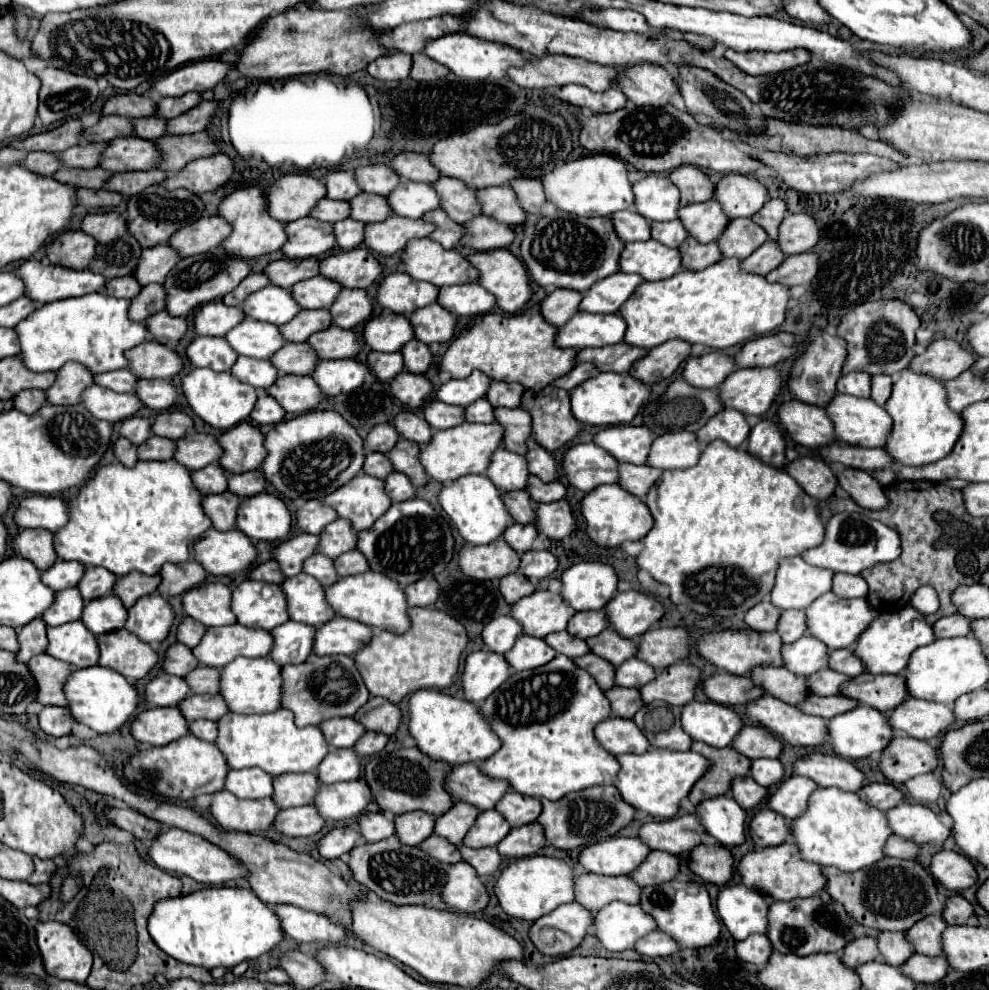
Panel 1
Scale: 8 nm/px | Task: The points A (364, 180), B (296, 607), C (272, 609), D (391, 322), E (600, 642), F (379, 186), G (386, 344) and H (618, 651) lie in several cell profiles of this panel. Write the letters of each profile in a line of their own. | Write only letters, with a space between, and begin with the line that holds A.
A F
B
C
D G
E H

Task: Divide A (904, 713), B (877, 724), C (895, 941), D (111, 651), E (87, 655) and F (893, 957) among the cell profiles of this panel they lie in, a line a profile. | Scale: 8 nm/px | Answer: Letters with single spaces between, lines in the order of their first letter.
A
B
C F
D
E

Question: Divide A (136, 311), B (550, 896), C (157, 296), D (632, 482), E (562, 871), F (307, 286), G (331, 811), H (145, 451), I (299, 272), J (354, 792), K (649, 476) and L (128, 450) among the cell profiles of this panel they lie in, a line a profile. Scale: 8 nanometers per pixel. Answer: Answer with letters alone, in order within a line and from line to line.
A C
B E
D K
F
G J
H
I
L

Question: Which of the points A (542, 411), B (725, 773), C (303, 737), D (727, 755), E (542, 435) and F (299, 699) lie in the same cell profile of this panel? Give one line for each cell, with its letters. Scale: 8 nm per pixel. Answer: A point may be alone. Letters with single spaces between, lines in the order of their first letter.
A E
B D
C
F

